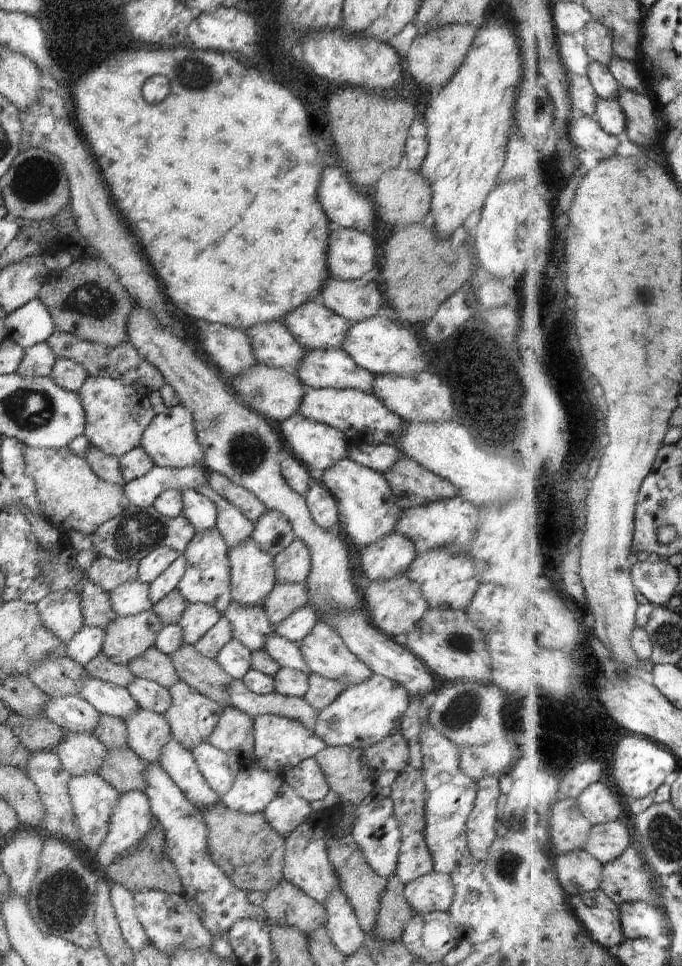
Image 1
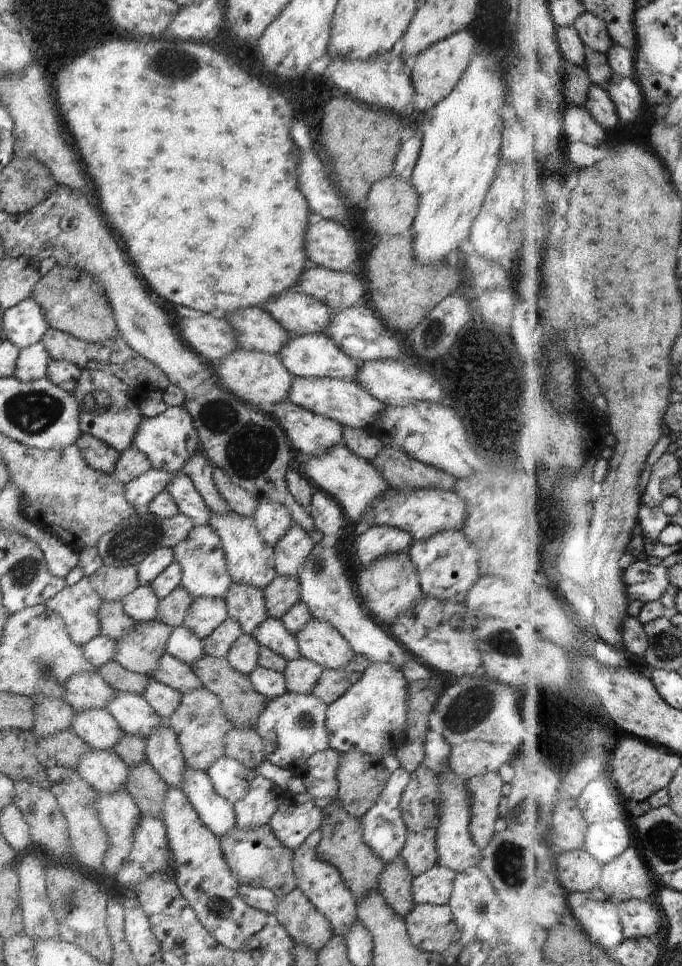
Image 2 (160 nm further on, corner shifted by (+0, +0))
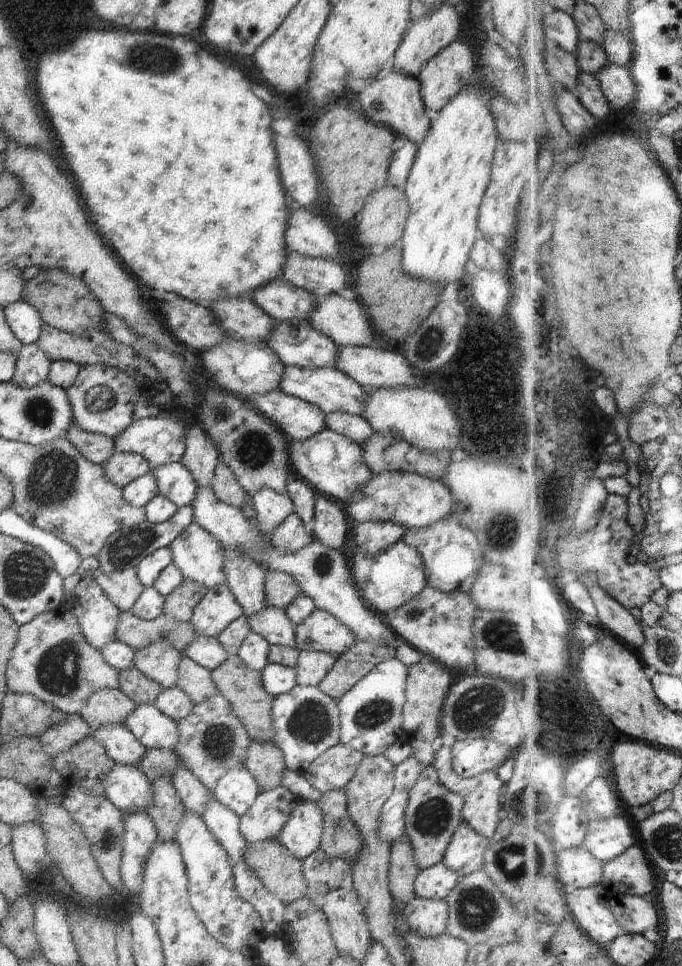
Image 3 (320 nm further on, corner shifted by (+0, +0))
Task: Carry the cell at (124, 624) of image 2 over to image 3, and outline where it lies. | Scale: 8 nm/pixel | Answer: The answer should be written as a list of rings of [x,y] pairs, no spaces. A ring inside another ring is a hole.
[[[121,611],[116,627],[116,640],[138,650],[158,641],[167,641],[182,653],[196,634],[190,622],[162,614],[151,621],[138,618],[131,611]]]

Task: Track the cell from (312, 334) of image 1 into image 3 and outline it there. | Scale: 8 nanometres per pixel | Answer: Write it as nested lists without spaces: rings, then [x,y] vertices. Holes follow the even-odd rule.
[[[282,278],[271,280],[250,292],[254,301],[276,321],[303,321],[315,309],[317,298]]]

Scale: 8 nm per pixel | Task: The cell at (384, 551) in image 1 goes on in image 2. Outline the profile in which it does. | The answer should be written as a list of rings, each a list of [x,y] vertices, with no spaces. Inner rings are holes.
[[[367,526],[364,533],[356,536],[356,552],[362,565],[380,560],[384,556],[406,553],[413,543],[411,534],[405,530],[388,526]]]

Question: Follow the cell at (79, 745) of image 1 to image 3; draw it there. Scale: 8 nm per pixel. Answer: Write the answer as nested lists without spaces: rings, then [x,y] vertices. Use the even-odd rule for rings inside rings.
[[[115,764],[102,781],[101,789],[120,812],[146,812],[153,802],[151,784],[138,766]]]

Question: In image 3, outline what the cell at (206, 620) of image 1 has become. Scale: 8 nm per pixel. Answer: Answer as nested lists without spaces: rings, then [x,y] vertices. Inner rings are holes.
[[[228,585],[215,586],[195,606],[190,624],[196,635],[217,638],[233,621],[243,615]]]

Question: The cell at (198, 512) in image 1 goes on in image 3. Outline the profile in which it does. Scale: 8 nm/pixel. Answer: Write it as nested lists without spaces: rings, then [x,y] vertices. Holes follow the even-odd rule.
[[[168,463],[151,469],[158,483],[159,494],[168,498],[177,508],[192,504],[198,484],[189,470],[180,463]]]

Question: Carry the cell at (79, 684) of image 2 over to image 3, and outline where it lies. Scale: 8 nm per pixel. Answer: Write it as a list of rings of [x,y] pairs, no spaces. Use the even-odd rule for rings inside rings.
[[[100,689],[94,691],[85,702],[79,715],[88,723],[92,731],[100,727],[122,725],[129,714],[137,707],[132,699],[118,689]]]

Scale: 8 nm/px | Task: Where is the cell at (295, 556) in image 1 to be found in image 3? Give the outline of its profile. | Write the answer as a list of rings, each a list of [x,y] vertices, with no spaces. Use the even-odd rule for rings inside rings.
[[[294,512],[287,516],[270,536],[271,543],[285,553],[295,553],[314,539],[306,533],[300,517]]]

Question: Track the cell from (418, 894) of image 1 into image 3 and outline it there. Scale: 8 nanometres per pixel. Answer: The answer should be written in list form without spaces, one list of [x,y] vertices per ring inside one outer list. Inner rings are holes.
[[[443,862],[420,870],[413,886],[416,896],[427,899],[446,899],[460,876]]]

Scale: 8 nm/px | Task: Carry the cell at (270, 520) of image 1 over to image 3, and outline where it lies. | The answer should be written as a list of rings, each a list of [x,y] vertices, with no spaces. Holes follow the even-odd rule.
[[[262,487],[252,496],[253,507],[260,521],[261,530],[270,538],[273,530],[290,514],[294,513],[293,502],[286,494],[276,493],[268,487]]]

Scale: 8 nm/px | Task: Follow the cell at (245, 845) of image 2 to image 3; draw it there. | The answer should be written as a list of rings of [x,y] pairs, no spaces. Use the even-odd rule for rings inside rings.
[[[268,839],[247,846],[246,858],[261,883],[285,906],[307,896],[308,885],[302,861],[286,850],[277,839]]]

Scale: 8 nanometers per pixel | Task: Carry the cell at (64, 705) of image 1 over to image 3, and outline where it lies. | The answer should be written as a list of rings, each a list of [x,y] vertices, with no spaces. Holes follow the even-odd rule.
[[[124,724],[100,727],[92,731],[91,736],[102,744],[114,764],[138,766],[147,751]]]

